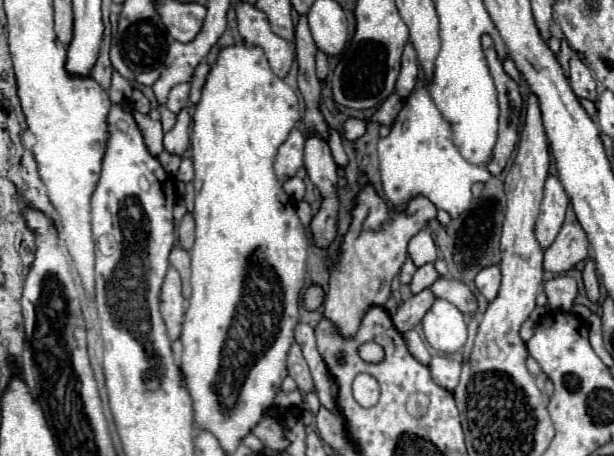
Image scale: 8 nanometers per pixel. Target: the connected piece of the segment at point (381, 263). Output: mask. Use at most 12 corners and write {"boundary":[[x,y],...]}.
{"boundary":[[373,186],[359,192],[325,318],[355,336],[385,306],[409,238],[435,206],[393,212]]}

